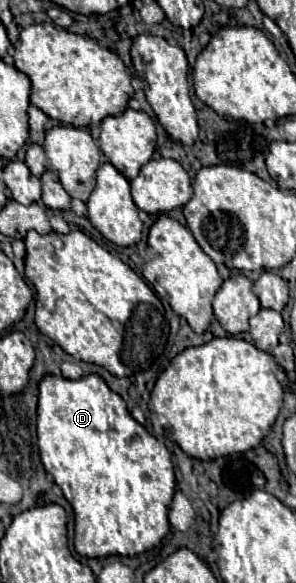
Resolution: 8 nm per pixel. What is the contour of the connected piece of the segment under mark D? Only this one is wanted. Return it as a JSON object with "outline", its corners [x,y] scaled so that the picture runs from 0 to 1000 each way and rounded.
{"outline":[[[311,640],[236,654],[155,643],[132,657],[125,750],[132,782],[155,808],[182,818],[182,828],[250,873],[250,942],[264,952],[297,959],[365,952],[453,955],[520,942],[568,918],[568,870],[595,842],[574,777],[446,719],[412,681],[372,671],[345,647]]]}

